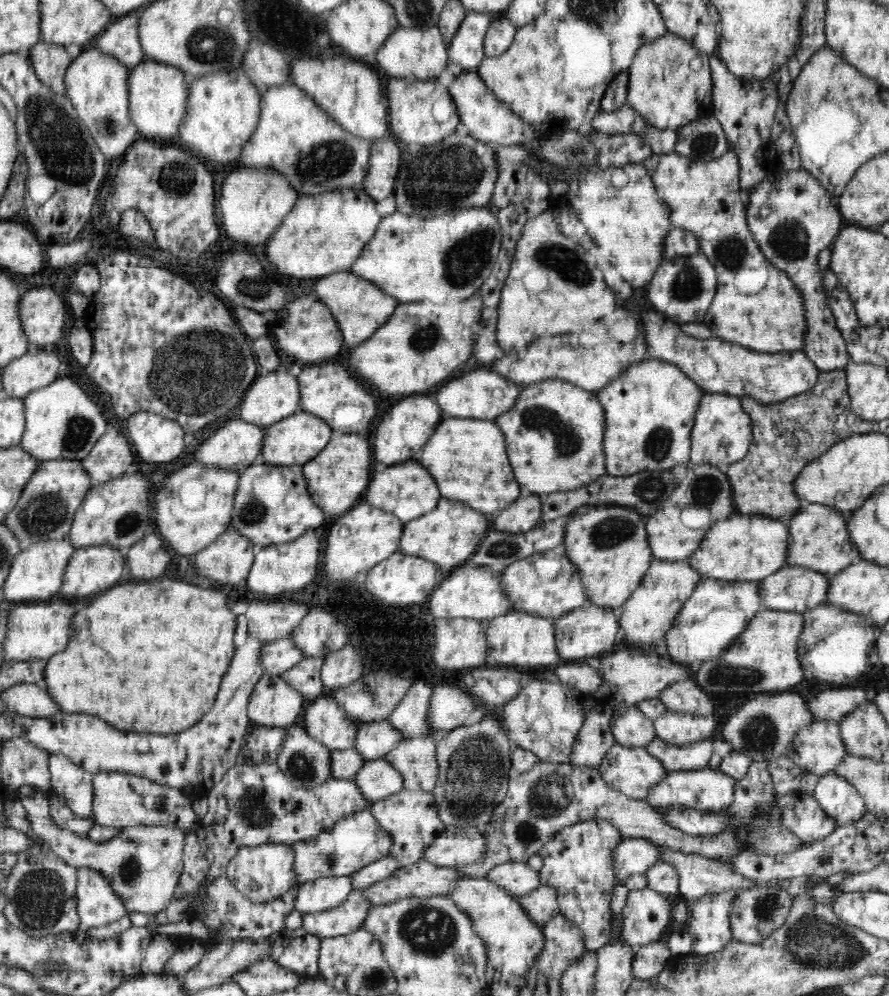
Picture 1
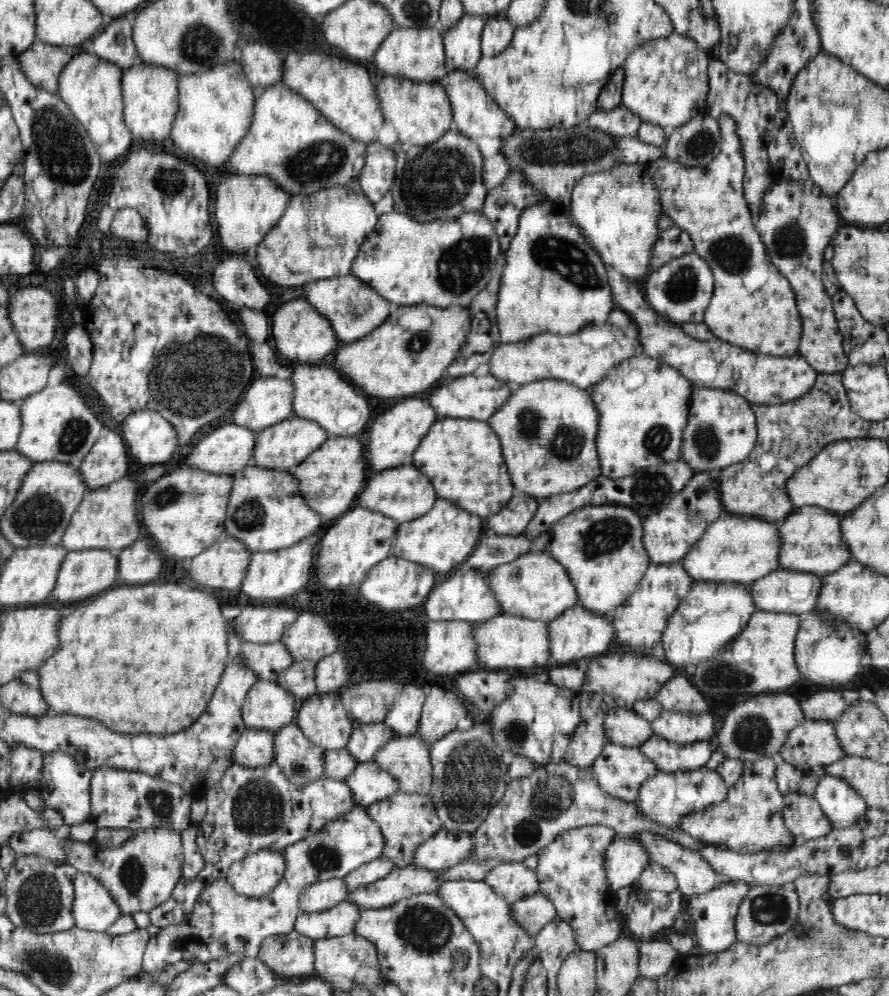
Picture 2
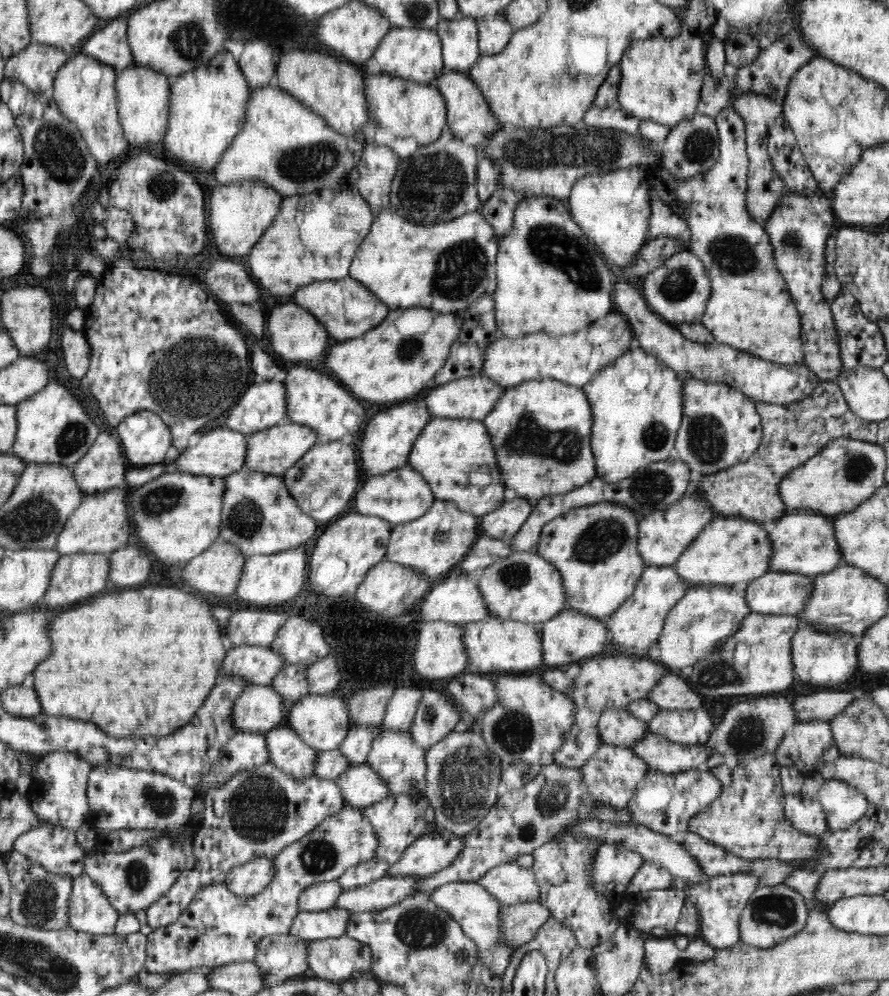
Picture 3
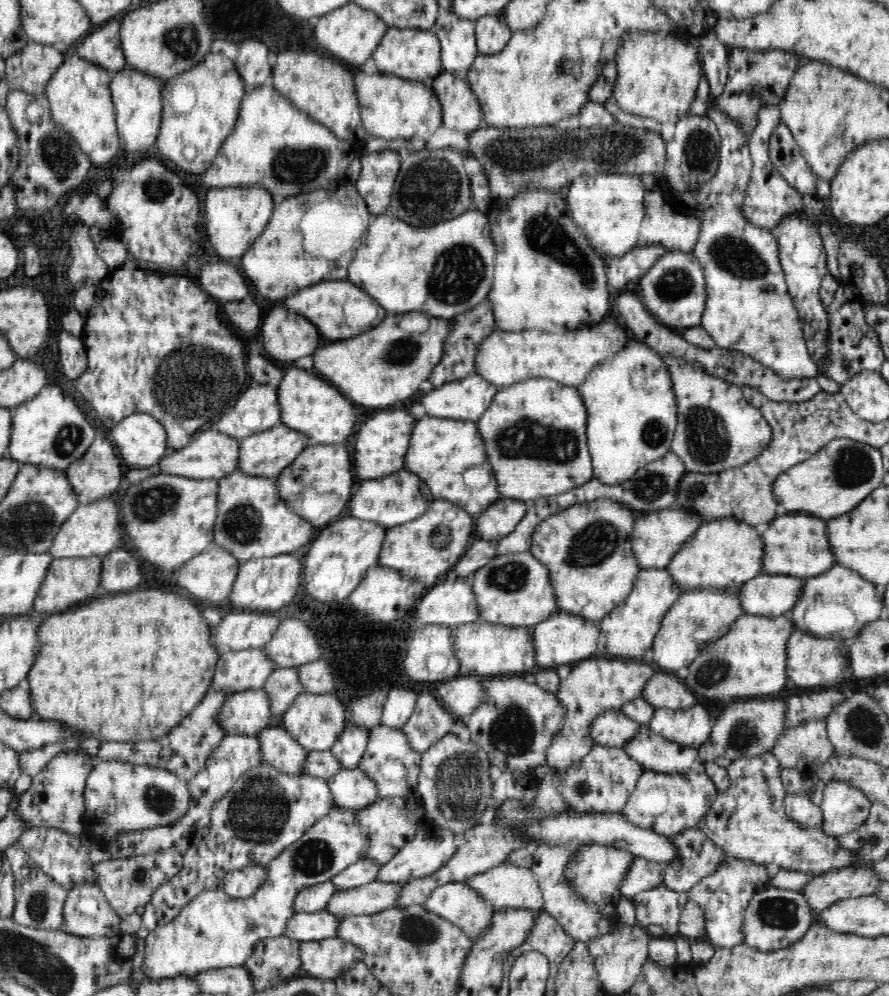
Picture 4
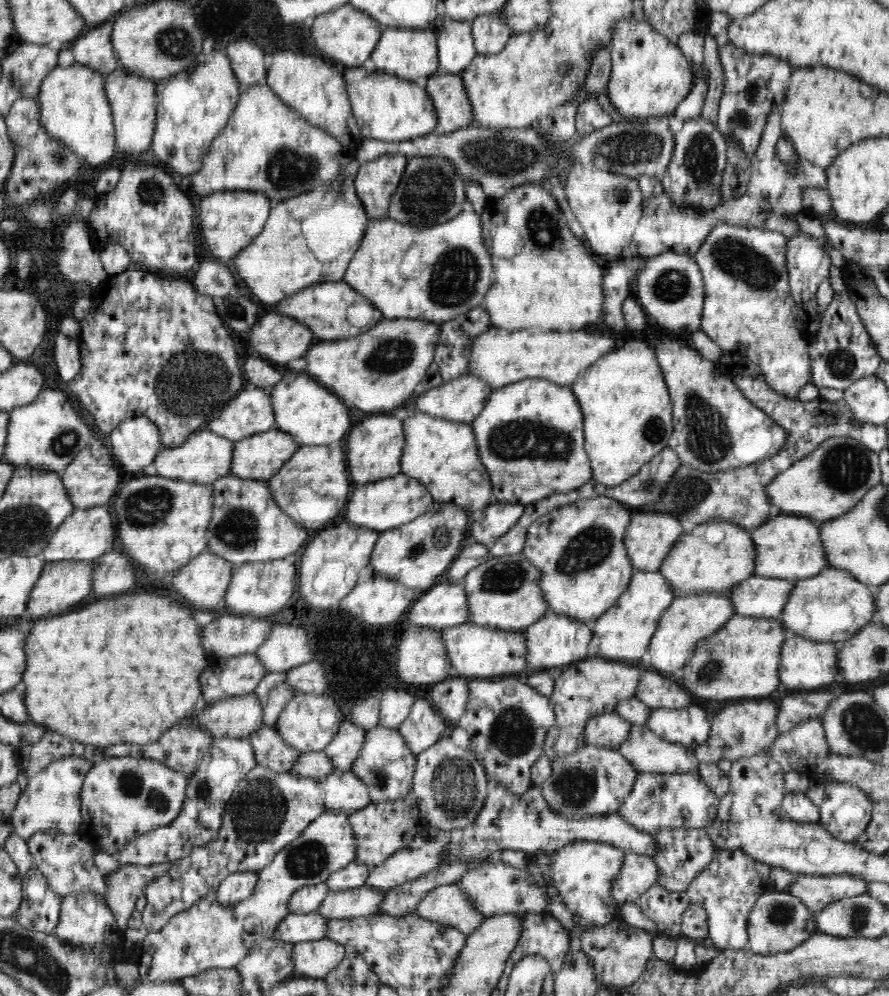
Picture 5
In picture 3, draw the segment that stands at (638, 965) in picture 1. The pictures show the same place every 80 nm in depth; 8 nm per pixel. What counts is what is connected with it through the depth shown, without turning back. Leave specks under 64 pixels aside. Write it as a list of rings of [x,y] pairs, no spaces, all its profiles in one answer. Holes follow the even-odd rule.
[[[648,936],[644,948],[644,966],[647,965],[650,971],[661,972],[662,974],[670,972],[682,955],[672,938]]]

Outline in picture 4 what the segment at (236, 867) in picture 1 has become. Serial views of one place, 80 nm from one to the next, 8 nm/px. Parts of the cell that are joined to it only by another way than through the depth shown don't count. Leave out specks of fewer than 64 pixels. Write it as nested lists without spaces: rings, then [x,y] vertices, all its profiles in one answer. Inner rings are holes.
[[[248,865],[241,869],[227,872],[222,889],[229,897],[245,899],[252,896],[267,880],[265,865]]]

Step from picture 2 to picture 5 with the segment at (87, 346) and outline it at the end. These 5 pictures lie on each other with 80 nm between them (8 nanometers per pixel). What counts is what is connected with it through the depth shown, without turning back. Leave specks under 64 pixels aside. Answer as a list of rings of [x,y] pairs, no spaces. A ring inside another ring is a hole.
[[[59,331],[54,344],[54,356],[60,378],[68,383],[76,378],[82,368],[79,339]]]

